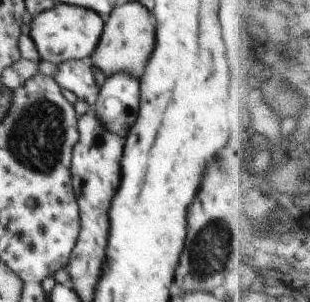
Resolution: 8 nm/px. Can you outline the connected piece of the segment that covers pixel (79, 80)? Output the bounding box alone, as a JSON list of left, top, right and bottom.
[54,60,99,107]

